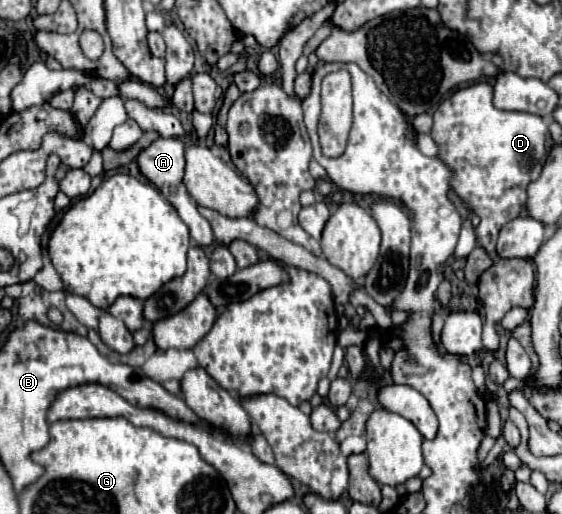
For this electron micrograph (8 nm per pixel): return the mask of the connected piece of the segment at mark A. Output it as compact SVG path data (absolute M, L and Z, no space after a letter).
M158 138L154 140L148 148L144 148L136 162L138 162L138 168L140 172L154 184L158 186L158 190L162 190L162 194L166 196L166 200L178 210L180 218L186 222L188 230L190 230L190 236L194 238L194 242L198 246L210 246L212 240L214 240L214 234L212 234L212 228L208 224L206 218L200 216L198 208L196 208L196 202L190 198L190 194L186 192L186 186L182 182L182 176L184 176L184 142L180 138Z

